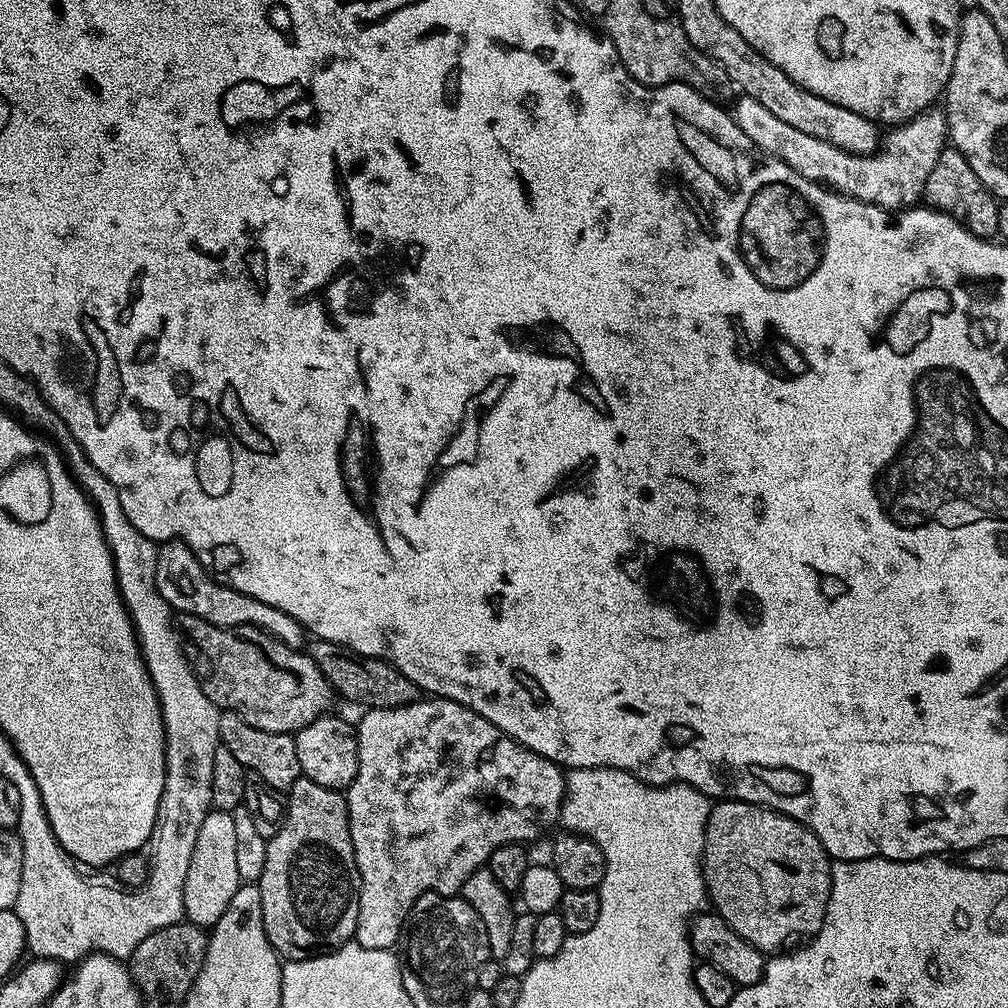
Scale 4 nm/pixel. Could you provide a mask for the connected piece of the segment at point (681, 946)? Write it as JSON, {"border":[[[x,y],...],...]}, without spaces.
{"border":[[[573,768],[564,778],[564,801],[560,807],[561,825],[569,832],[576,832],[579,836],[589,836],[596,843],[598,850],[604,855],[604,877],[598,889],[600,894],[600,909],[598,910],[598,922],[602,928],[638,928],[638,934],[642,934],[642,950],[644,954],[652,956],[652,976],[654,976],[654,992],[666,992],[666,994],[680,994],[682,990],[698,990],[692,981],[694,967],[694,953],[692,943],[688,941],[688,930],[693,916],[701,911],[700,903],[705,903],[704,887],[704,831],[708,815],[712,812],[712,804],[709,797],[703,796],[697,788],[689,784],[666,784],[653,786],[639,780],[631,772],[623,772],[617,768]]]}

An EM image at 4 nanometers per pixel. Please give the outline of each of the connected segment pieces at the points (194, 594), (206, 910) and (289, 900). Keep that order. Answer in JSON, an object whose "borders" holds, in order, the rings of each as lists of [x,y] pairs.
{"borders":[[[[170,540],[161,543],[156,550],[156,589],[162,598],[177,613],[186,616],[197,616],[206,622],[210,622],[219,628],[237,628],[238,626],[250,626],[261,628],[268,636],[273,636],[278,642],[297,650],[303,649],[306,644],[306,633],[296,619],[274,606],[266,606],[266,602],[258,602],[258,598],[250,598],[233,588],[227,588],[224,584],[218,583],[208,575],[208,571],[198,562],[198,558],[181,540]]],[[[213,810],[202,822],[202,830],[198,830],[198,842],[194,842],[194,854],[190,854],[190,870],[186,870],[182,902],[187,923],[211,929],[222,918],[226,906],[230,906],[230,898],[234,898],[241,883],[234,862],[234,818],[230,812]]],[[[307,778],[294,781],[286,792],[286,811],[278,834],[268,841],[266,867],[262,869],[258,887],[262,894],[262,922],[266,938],[285,961],[306,960],[325,950],[335,950],[355,937],[360,871],[350,838],[348,802],[343,791],[318,786],[318,782]]]]}

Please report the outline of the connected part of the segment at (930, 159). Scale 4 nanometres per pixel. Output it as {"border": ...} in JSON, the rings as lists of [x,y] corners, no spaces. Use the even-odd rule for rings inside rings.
{"border":[[[740,94],[735,97],[735,100],[736,125],[740,127],[742,134],[746,134],[746,138],[750,138],[750,142],[754,142],[754,146],[758,146],[768,155],[786,162],[786,166],[790,166],[790,170],[798,170],[798,174],[802,174],[802,178],[810,178],[816,184],[823,184],[825,188],[830,188],[837,194],[853,196],[855,200],[861,200],[867,204],[889,210],[910,208],[921,203],[926,178],[930,178],[930,170],[934,170],[934,162],[938,162],[938,158],[944,152],[948,140],[947,116],[943,111],[929,110],[921,112],[919,116],[912,120],[905,120],[903,124],[893,127],[889,131],[892,133],[889,136],[887,133],[883,137],[877,151],[860,155],[842,150],[822,138],[816,138],[814,134],[804,134],[797,127],[782,122],[782,118],[778,118],[771,110],[766,110],[766,106],[762,106],[762,102],[758,102],[755,98]]]}

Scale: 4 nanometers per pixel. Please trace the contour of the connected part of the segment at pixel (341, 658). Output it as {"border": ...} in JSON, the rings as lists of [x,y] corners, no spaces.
{"border":[[[313,639],[307,645],[306,651],[318,666],[318,670],[322,670],[337,697],[342,696],[350,702],[364,704],[363,707],[366,708],[384,709],[412,704],[419,697],[420,691],[416,684],[384,660],[359,658],[350,654],[346,648],[339,648],[337,644],[318,639]]]}

